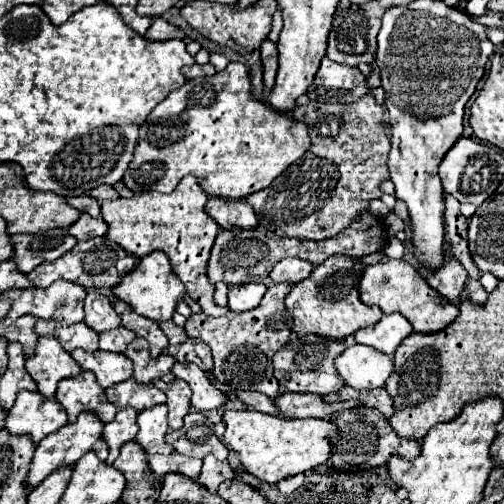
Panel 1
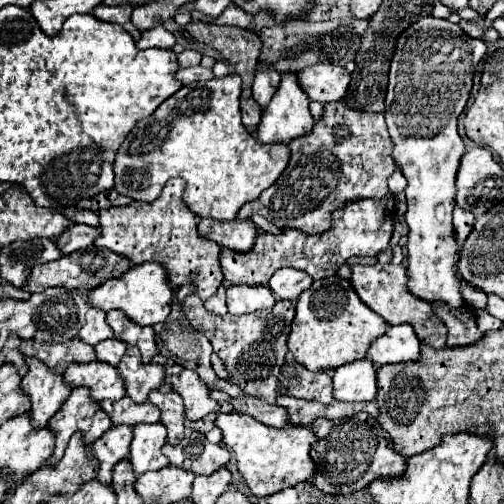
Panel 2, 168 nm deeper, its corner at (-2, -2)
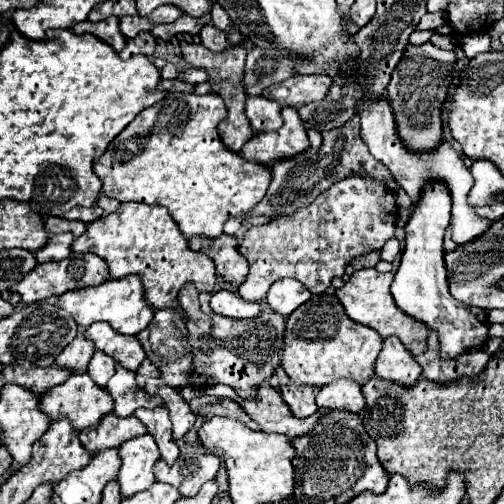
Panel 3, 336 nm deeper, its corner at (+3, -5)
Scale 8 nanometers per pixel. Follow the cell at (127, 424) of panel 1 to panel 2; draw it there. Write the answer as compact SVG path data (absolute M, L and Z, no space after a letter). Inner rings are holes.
M125 425L121 427L111 427L101 439L97 439L91 445L91 455L99 463L97 471L97 481L103 485L111 485L111 475L113 467L129 457L129 445L133 439L133 431Z

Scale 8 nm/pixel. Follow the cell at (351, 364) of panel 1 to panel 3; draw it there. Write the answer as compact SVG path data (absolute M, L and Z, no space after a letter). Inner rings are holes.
M336 380L318 390L316 402L320 408L342 408L350 412L360 412L366 406L362 386L356 380Z

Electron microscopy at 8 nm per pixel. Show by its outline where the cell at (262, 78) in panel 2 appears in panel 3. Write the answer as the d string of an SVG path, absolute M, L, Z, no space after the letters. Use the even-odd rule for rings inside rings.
M248 96L246 116L256 132L278 130L282 126L280 104L272 98L266 98L266 96Z

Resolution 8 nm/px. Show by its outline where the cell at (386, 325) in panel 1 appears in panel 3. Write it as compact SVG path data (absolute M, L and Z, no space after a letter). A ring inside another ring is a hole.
M388 336L376 360L376 376L404 386L412 386L416 384L420 374L422 374L420 364L414 360L414 356L408 350L404 350L400 338Z

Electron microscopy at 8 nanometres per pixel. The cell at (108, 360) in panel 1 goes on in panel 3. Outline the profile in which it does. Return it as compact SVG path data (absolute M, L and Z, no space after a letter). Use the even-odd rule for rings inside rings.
M88 372L72 374L64 384L50 388L42 396L42 402L52 420L68 416L76 430L96 426L98 420L114 408L112 394L96 386Z

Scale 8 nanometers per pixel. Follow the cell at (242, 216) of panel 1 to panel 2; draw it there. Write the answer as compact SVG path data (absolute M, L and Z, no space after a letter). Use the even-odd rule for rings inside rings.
M201 219L199 225L199 235L205 239L215 241L219 247L229 249L229 251L237 251L237 253L247 253L249 249L253 249L257 231L251 219L239 221L213 221L213 219Z

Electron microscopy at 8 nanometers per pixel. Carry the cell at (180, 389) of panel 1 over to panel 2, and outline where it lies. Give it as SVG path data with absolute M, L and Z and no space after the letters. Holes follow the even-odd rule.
M153 391L149 393L149 401L159 407L161 411L161 423L167 429L167 443L169 445L179 445L181 439L185 437L185 415L183 415L183 405L181 405L181 397L177 393L159 393Z

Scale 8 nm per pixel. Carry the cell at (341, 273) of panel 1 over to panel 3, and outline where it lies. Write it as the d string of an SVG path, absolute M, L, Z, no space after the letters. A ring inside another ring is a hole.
M318 294L288 316L282 366L296 384L312 384L320 388L338 378L352 378L364 384L374 374L374 362L380 348L382 338L374 328L348 318L334 294Z

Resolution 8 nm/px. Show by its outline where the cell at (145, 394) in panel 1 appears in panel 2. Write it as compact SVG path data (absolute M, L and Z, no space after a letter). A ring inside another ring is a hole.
M123 397L121 401L101 401L99 407L107 413L113 425L135 427L139 423L157 423L161 415L157 407L153 407L149 401L145 401L143 405L137 405L129 401L129 397Z

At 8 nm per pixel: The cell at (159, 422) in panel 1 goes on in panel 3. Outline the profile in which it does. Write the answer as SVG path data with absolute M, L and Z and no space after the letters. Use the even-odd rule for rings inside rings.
M150 434L126 440L120 446L122 466L118 472L118 484L124 498L150 488L156 482L154 464L160 458L156 440Z

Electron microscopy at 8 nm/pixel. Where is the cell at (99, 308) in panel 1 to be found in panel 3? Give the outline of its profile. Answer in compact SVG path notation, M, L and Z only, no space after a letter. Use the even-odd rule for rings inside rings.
M82 328L82 330L78 330L76 338L68 344L68 348L64 348L60 352L60 356L56 358L56 364L72 368L76 372L86 372L88 360L92 358L94 352L96 352L96 346L90 338L84 336L84 328Z

